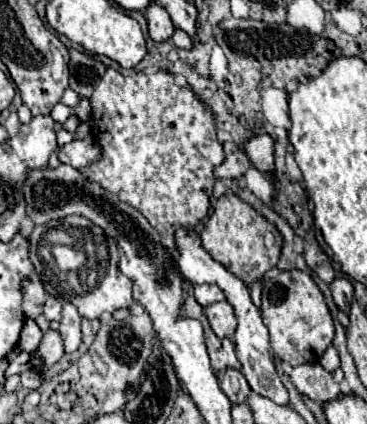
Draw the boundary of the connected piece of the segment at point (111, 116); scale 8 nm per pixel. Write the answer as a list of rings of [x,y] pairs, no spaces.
[[[108,69],[98,83],[92,103],[92,129],[96,141],[102,147],[102,159],[82,169],[90,181],[100,183],[104,189],[116,193],[122,201],[138,209],[154,229],[162,235],[162,243],[174,257],[174,231],[178,227],[194,227],[206,217],[210,207],[210,195],[214,185],[212,169],[224,161],[222,145],[216,139],[216,127],[212,111],[192,93],[190,87],[176,85],[170,73],[134,73],[122,75],[116,69]]]

